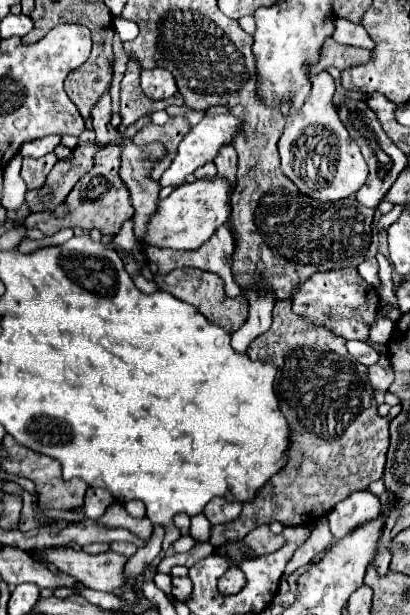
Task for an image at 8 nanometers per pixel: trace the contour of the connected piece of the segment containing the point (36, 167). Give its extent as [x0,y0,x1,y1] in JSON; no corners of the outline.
[21,152,59,190]

